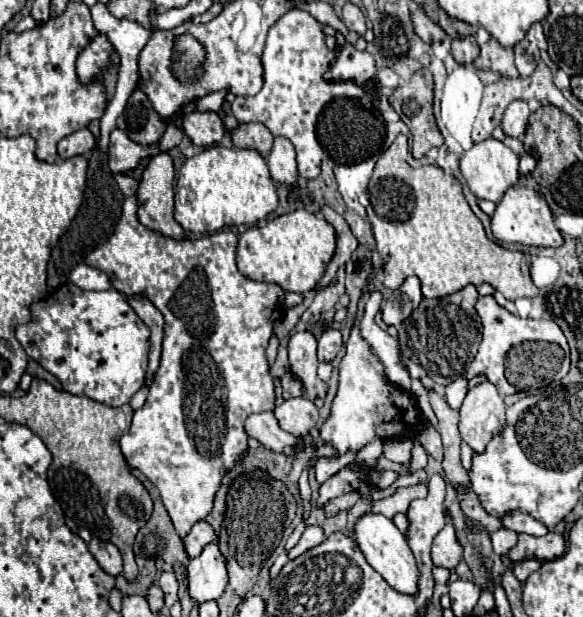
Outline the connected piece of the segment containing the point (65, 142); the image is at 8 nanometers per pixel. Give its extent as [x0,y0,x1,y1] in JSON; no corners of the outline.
[58,127,94,159]

